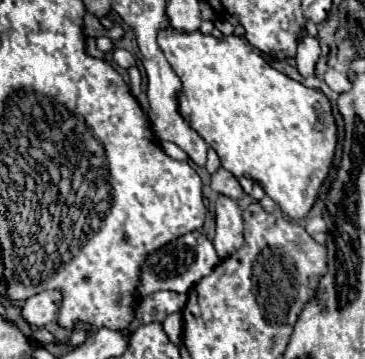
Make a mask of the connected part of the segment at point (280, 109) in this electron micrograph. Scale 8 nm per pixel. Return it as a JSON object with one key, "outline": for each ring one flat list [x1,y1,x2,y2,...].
{"outline":[[162,28,158,32,158,46,182,82,182,90,178,94,180,116,184,116,188,126,216,150,222,168,232,172,236,178,250,176,252,180,258,180,266,194,290,218,306,216,316,200,322,180,328,174,336,150,336,124,328,98,320,90,306,88,274,70,262,54,258,54,244,38,234,34,214,38,200,30,178,32,174,28]]}

